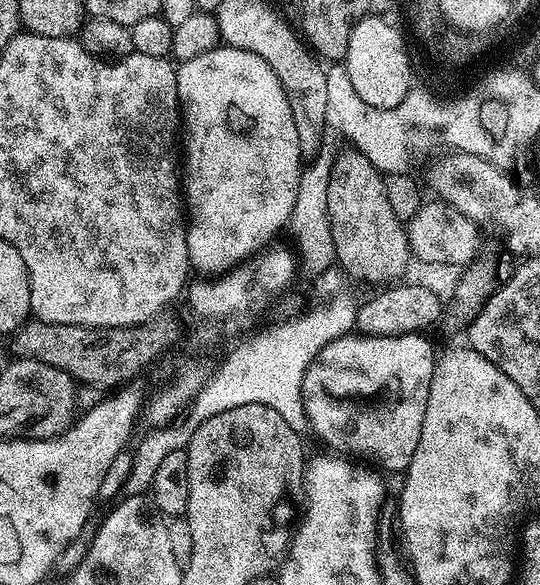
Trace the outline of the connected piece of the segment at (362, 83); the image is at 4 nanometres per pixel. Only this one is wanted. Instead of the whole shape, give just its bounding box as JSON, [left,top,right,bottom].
[344,16,414,109]

